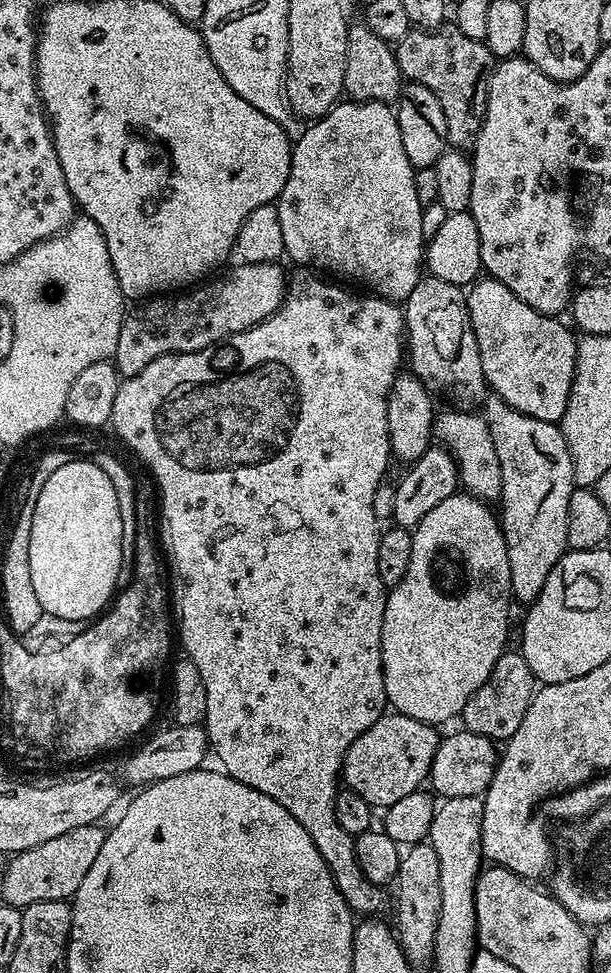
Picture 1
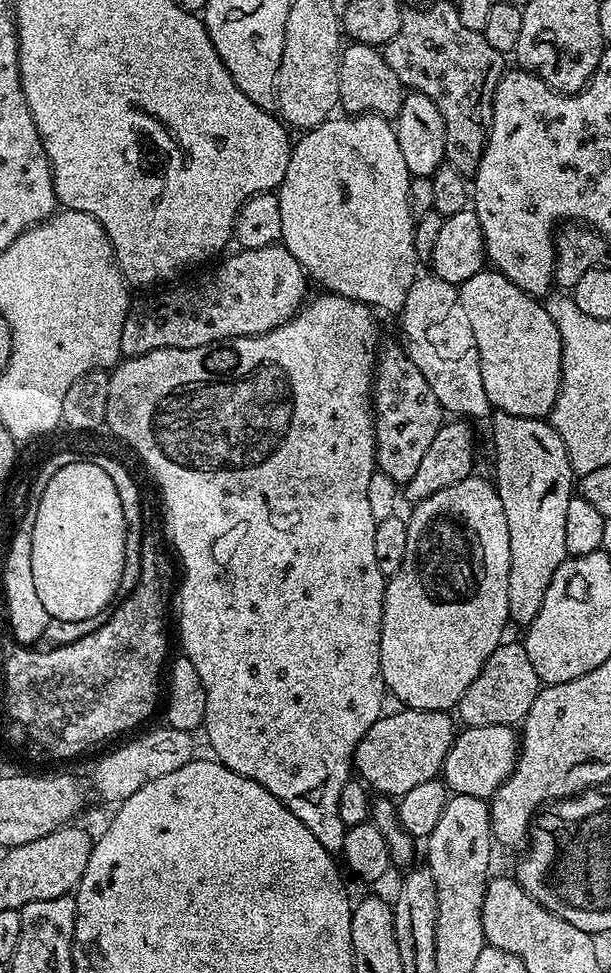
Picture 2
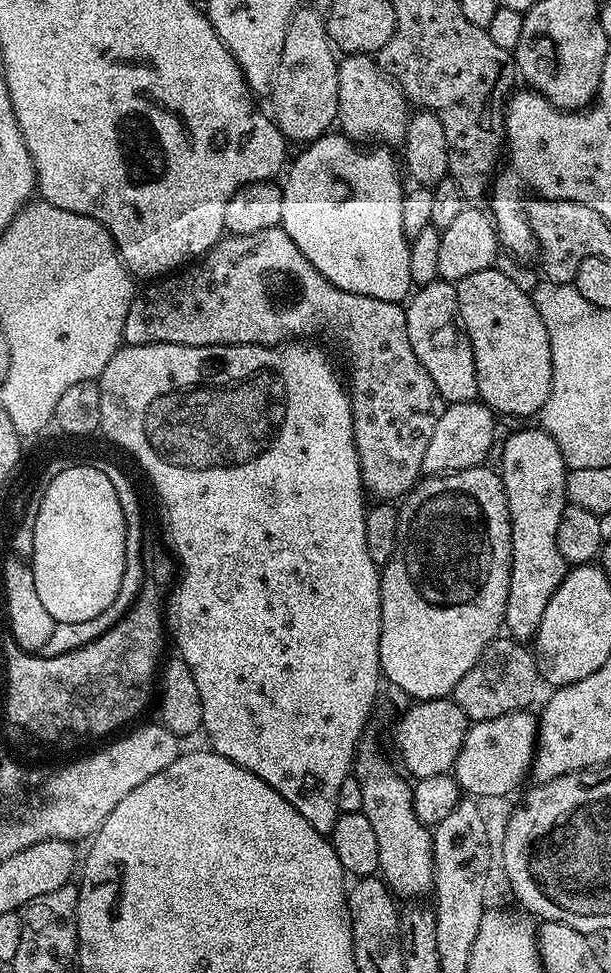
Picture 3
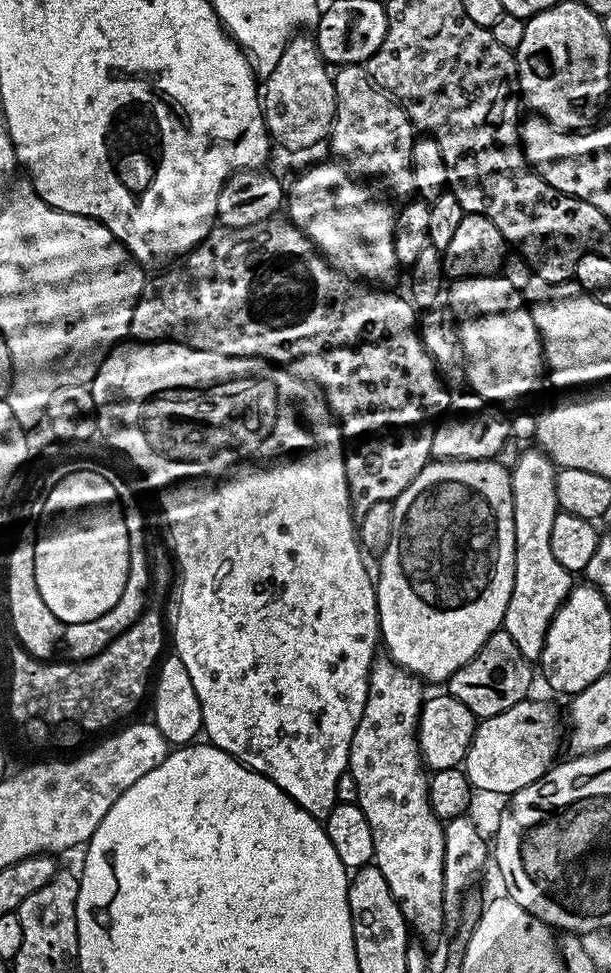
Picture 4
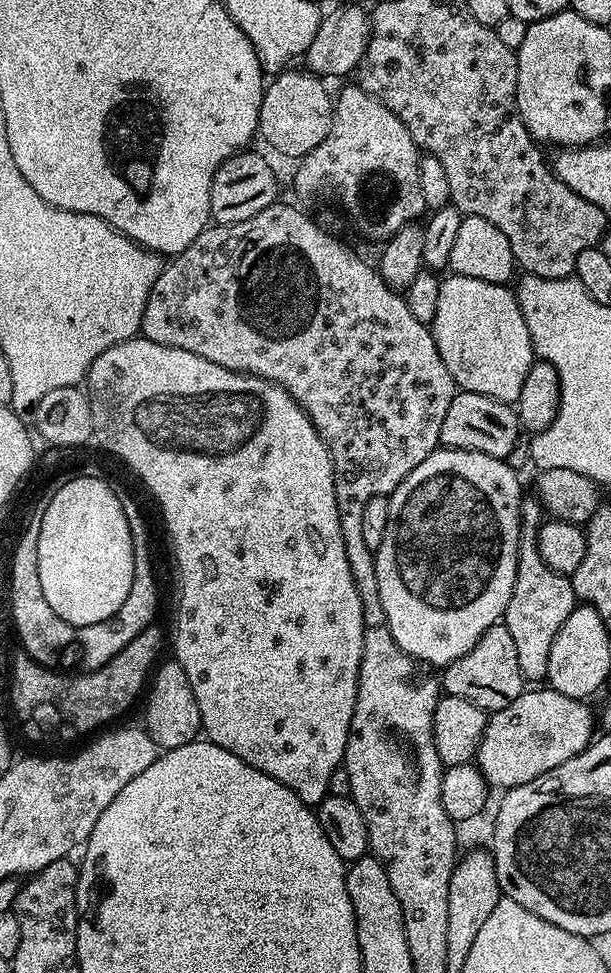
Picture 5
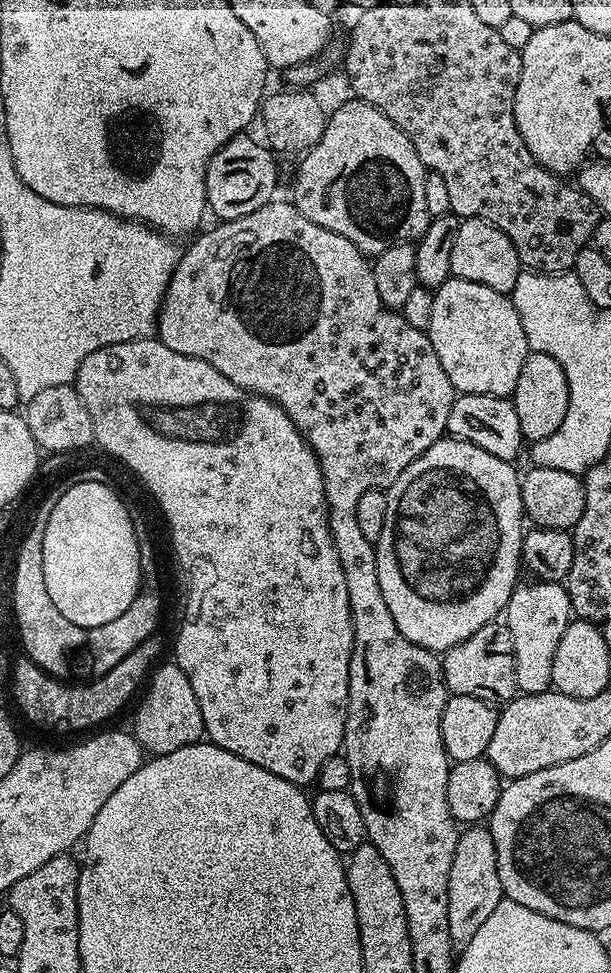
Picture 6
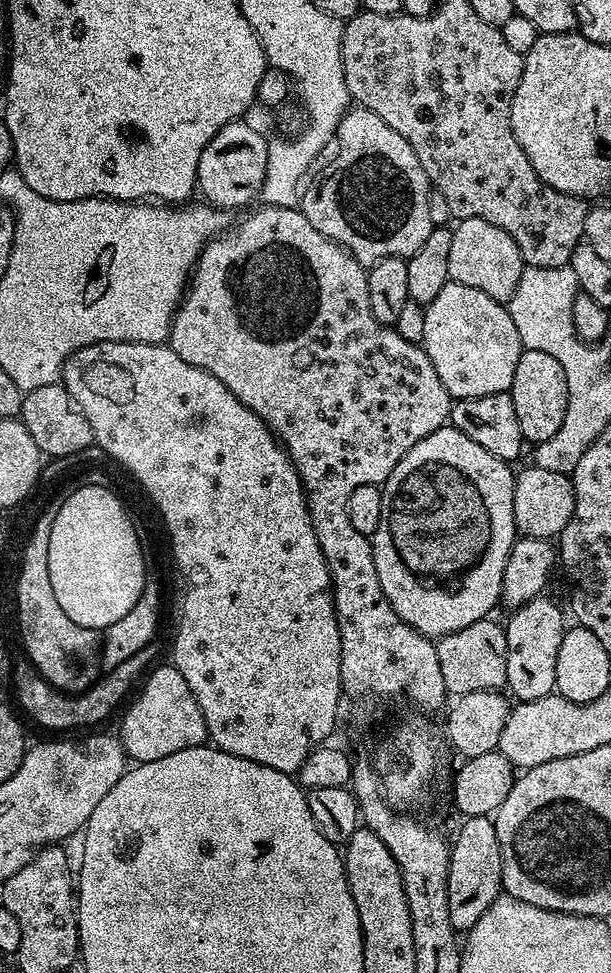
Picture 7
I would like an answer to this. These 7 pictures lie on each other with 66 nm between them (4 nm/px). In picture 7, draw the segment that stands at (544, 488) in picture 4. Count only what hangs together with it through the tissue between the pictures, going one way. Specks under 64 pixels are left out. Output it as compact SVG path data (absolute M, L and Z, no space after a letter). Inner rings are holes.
M547 595L535 596L530 602L523 604L506 622L508 634L508 653L506 654L506 678L508 679L507 691L512 691L517 701L537 700L546 698L556 692L556 675L558 674L558 650L562 647L562 638L566 631L564 612L552 600L547 600Z

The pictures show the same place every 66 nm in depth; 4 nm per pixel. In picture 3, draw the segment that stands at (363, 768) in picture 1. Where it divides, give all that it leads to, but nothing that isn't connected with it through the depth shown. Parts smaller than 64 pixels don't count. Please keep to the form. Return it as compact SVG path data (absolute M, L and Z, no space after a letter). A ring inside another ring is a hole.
M451 698L421 700L411 706L413 708L406 709L404 717L397 722L396 733L392 736L396 752L404 763L403 771L416 780L451 773L470 727L468 715Z

